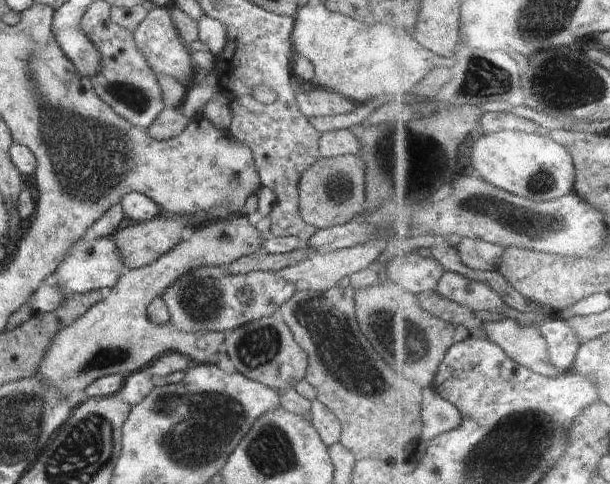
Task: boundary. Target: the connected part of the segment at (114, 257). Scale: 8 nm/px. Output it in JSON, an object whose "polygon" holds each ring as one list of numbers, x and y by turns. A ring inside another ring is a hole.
{"polygon":[[83,238,77,241,73,248,70,248,65,260,62,260,62,263,58,265,49,281,61,287,63,292,90,293,101,291,105,293,117,284,120,276,127,270,129,268,124,265,122,256,112,238,98,238,88,241]]}

